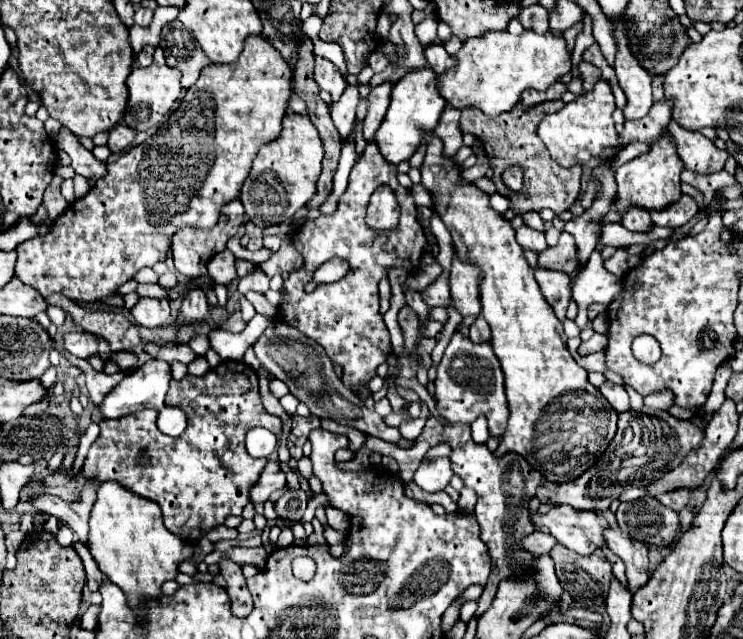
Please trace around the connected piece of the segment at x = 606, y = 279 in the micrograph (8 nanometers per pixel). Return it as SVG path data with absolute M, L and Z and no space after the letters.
M600 235L595 250L591 254L587 264L585 264L585 270L581 270L581 274L575 274L573 282L571 282L573 300L577 304L575 324L578 327L584 326L589 322L587 309L593 302L601 302L601 304L607 306L623 290L621 278L609 274L603 268L603 260L600 255L603 247L601 246Z

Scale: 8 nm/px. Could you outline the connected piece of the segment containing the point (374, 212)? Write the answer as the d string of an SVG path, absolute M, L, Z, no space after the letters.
M387 185L379 186L369 200L365 221L375 230L393 230L399 220L394 192Z

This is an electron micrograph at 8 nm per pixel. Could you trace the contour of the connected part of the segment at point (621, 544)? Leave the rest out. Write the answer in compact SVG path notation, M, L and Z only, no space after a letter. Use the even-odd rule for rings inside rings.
M605 512L601 516L609 518L609 524L611 524L611 528L605 530L607 548L623 560L629 590L637 592L649 580L649 558L647 558L649 550L647 550L645 544L641 544L637 540L631 540L629 536L623 536L623 532L617 528L613 512Z

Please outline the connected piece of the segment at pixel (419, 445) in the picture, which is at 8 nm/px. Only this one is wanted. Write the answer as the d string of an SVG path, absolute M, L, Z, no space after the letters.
M429 416L421 436L415 440L413 448L397 448L393 443L379 440L369 436L362 448L357 452L355 460L339 464L345 470L361 470L365 466L369 466L369 454L371 452L381 452L387 456L393 456L399 462L399 476L403 478L405 484L411 484L413 474L417 470L417 466L423 460L423 454L427 452L427 446L435 446L447 442L453 448L451 454L451 462L453 462L453 472L459 474L465 480L465 486L473 488L477 492L477 506L475 506L475 516L477 522L481 526L481 534L479 538L485 542L489 556L491 556L491 574L489 574L489 582L479 598L479 606L475 610L475 618L479 618L485 610L487 610L487 602L493 600L497 590L497 584L501 580L509 580L509 578L521 578L521 576L529 576L533 572L535 566L535 554L529 554L527 550L521 550L521 538L525 538L525 534L531 534L535 528L529 520L529 500L535 496L537 486L541 484L543 476L541 472L533 470L525 458L521 458L519 454L505 454L501 458L497 458L493 452L487 450L487 446L475 444L471 438L471 428L467 424L449 424L449 426L441 426L439 422L435 422L433 416Z

